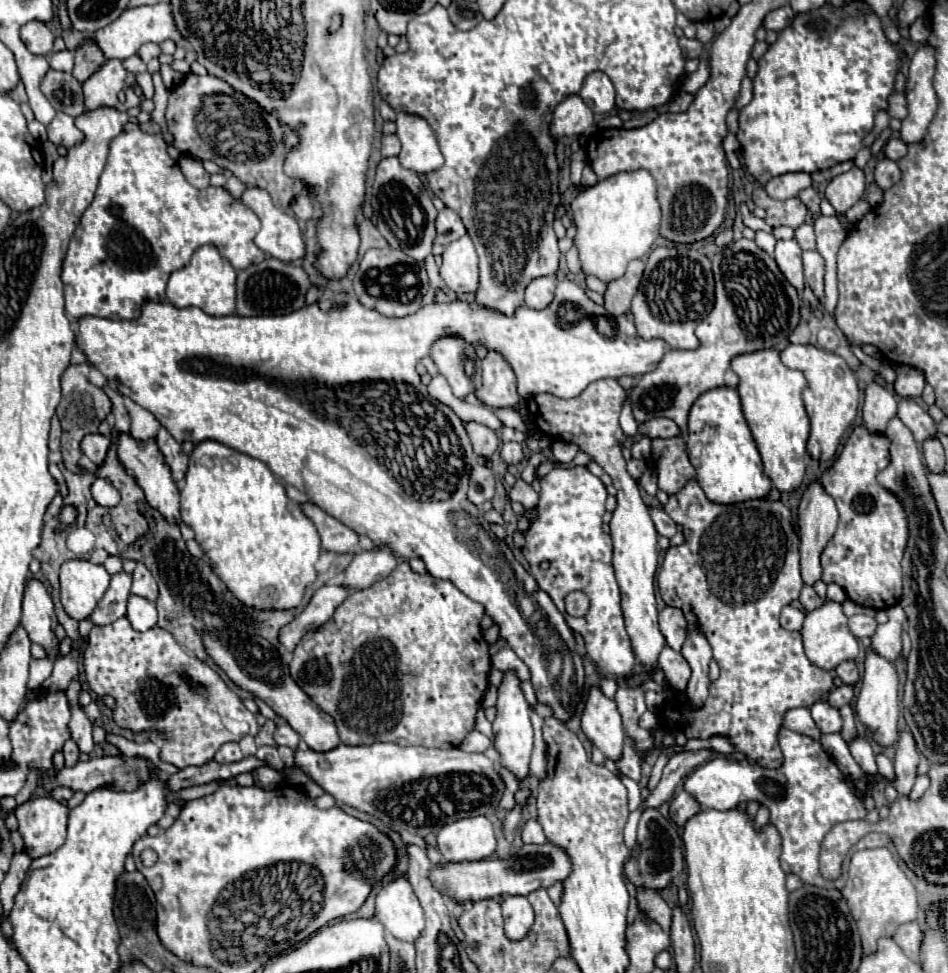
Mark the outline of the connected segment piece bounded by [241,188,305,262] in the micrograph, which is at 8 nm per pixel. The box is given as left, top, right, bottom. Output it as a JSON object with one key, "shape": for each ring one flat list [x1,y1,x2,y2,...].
{"shape":[[249,188,241,200,259,216,261,230,255,244,269,256,281,262,295,262,305,256,305,242,295,218,273,206,269,194,261,188]]}

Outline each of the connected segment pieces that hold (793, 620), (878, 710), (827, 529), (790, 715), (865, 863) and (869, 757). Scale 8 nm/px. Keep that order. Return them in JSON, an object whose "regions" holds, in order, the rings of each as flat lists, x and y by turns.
{"regions":[[[793,606,781,610,781,626,788,631,800,631,804,623,804,612]],[[863,638,861,640,867,656,865,656,865,674,863,674,863,684,859,690,859,698,855,704,855,710,861,718,861,722,871,730,873,738,881,744,881,746,889,746,899,738,899,730,897,730,897,720,899,720,899,700,897,700,897,690,899,690,899,676,895,670,895,664,883,656,879,656,873,648,871,648,871,640]],[[815,478,799,504,799,532,801,532,801,544,799,544,799,554,801,554,801,576,805,584,815,584,817,580,821,580,821,564,819,564,819,554,825,548,825,544,829,542,829,538,835,534,837,528,837,508,833,498,825,492,823,484,819,478]],[[793,708,785,714,785,722,783,722,785,728,791,728,793,732,799,732,799,734,805,734,813,740,819,740,821,738,821,730,817,728,817,724,813,722,811,714,809,714,809,708]],[[871,848,871,850,855,852,851,856,849,878,841,894,847,900,847,906,857,922,865,954,877,950,877,940,881,936,891,936,893,930,897,930,897,926,919,918,915,886,899,868,889,848]],[[855,736,855,738,849,742,849,750,851,750,855,762,863,768,863,772,867,772,867,774,877,774,875,754,873,754,873,748,871,748,871,744,867,742,867,738]]]}

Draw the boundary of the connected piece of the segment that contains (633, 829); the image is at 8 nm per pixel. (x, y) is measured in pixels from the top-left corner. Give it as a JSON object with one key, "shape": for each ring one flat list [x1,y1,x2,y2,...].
{"shape":[[643,806,629,814,627,824,624,828,624,843,631,852,636,846,637,827,642,813,645,811]]}

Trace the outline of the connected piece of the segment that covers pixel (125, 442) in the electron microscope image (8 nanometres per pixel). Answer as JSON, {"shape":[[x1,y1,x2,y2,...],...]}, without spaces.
{"shape":[[121,434,121,438,119,438,119,458,121,458,123,466,135,474,135,480,137,480,139,488,143,490,145,500,149,502,149,506,159,510,161,516,167,522,181,526,183,520,181,520,181,512,179,512,179,490,177,490,175,480,171,476,171,468,167,466,167,462,165,462,161,450,157,448,155,440,151,440,151,442,137,442,129,434]]}

